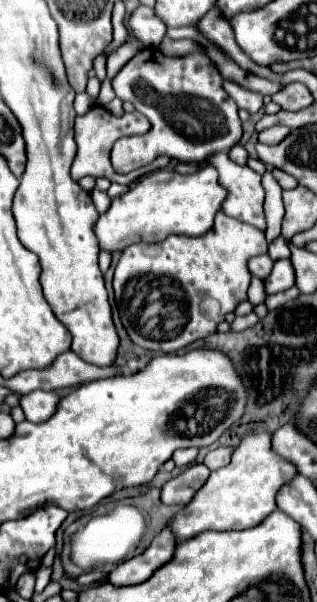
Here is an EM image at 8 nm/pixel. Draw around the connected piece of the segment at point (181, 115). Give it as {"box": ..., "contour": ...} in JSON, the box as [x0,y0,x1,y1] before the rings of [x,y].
{"box":[111,48,243,174],"contour":[[[145,48],[139,50],[111,80],[115,94],[125,102],[131,102],[135,110],[147,116],[151,122],[151,130],[138,136],[120,138],[115,142],[111,150],[111,163],[113,168],[121,174],[137,170],[153,158],[159,158],[161,154],[181,160],[181,162],[203,162],[207,156],[215,152],[229,152],[243,136],[243,126],[237,116],[237,104],[229,98],[229,94],[223,88],[223,78],[217,68],[211,66],[211,60],[203,54],[189,54],[183,58],[171,58],[161,54],[157,48]]]}

